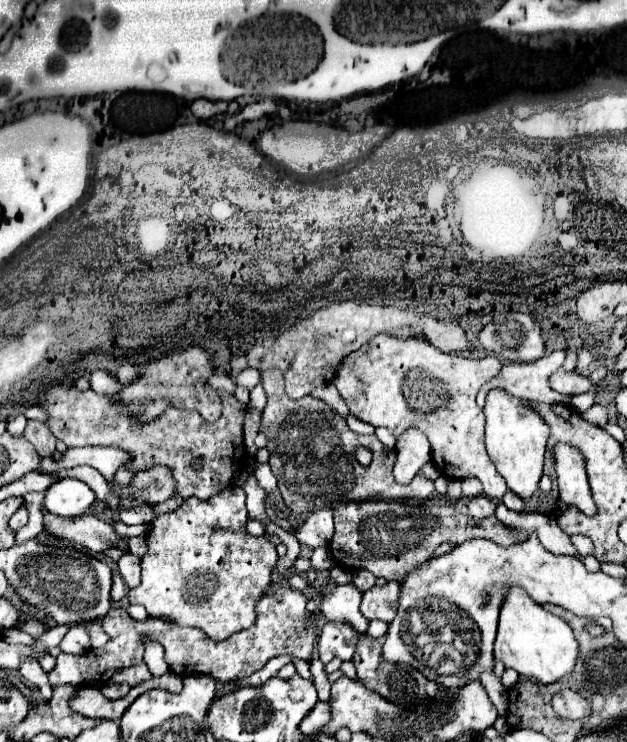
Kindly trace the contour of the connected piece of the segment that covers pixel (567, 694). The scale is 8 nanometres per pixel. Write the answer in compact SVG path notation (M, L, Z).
M562 690L552 696L552 708L560 718L580 720L590 716L590 700L586 700L578 690Z

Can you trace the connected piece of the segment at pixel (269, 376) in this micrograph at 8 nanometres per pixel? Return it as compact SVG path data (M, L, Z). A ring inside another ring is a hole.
M264 370L262 386L268 396L268 404L262 412L262 430L268 436L270 466L278 478L284 504L292 512L304 514L330 508L338 504L338 500L428 500L434 494L434 482L422 474L416 474L410 484L398 484L392 476L396 460L394 450L388 450L376 436L354 434L346 420L332 412L322 400L314 396L290 400L284 392L280 370ZM358 446L372 450L372 464L368 468L354 460L354 450Z

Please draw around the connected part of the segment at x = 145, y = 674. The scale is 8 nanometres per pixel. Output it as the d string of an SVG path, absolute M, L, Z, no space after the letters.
M140 662L140 664L136 664L136 666L130 666L128 670L122 670L122 672L114 674L114 676L112 676L112 682L116 682L116 684L128 682L130 686L138 686L138 684L150 680L150 678L152 678L152 672L146 668L144 662Z

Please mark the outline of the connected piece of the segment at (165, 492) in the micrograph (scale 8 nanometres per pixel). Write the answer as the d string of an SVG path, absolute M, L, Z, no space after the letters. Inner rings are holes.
M154 466L148 472L138 472L130 480L128 486L130 486L132 496L124 496L120 500L120 506L116 512L124 510L124 508L136 508L136 506L144 506L144 504L164 502L166 498L170 498L174 494L172 474L168 468L162 468L162 466Z

